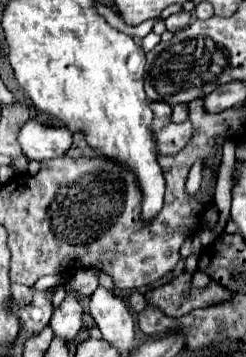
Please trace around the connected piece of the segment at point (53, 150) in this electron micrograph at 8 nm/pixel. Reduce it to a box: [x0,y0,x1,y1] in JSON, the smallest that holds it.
[18,120,72,160]

